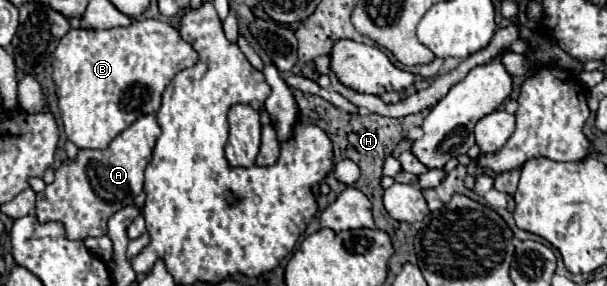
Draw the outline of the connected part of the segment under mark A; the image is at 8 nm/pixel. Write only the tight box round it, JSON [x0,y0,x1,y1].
[37,116,161,240]

